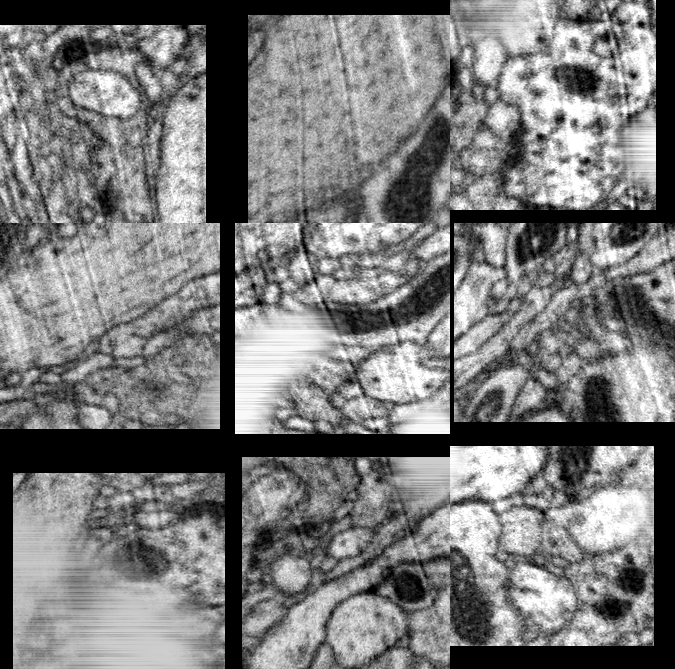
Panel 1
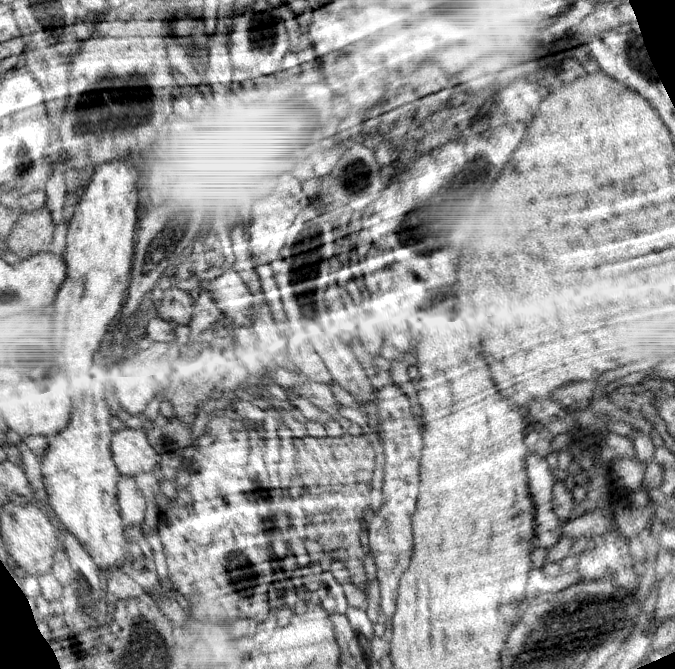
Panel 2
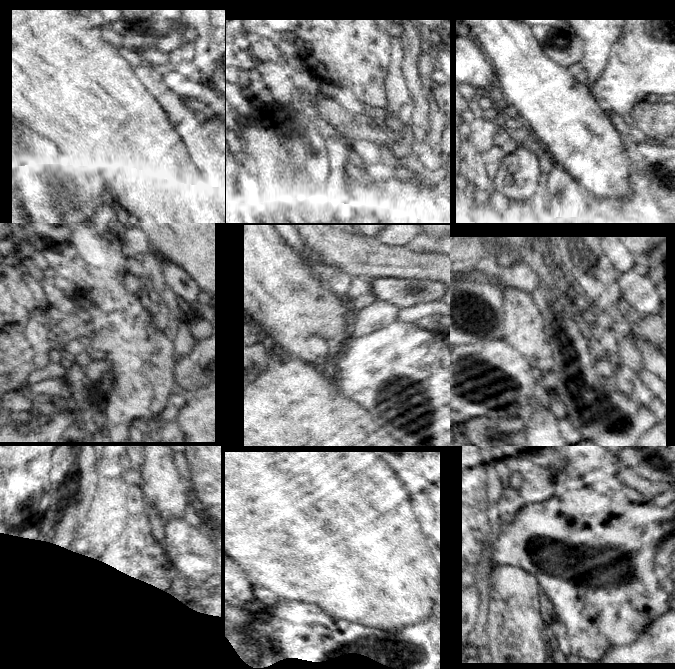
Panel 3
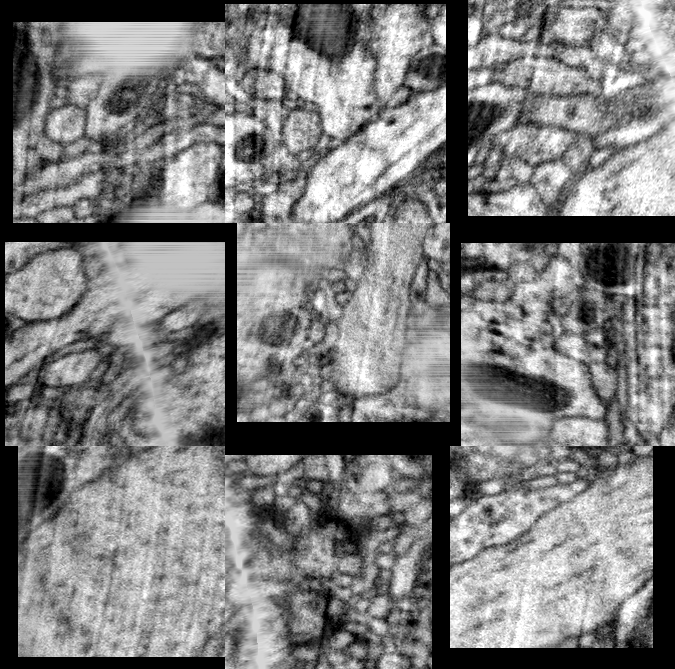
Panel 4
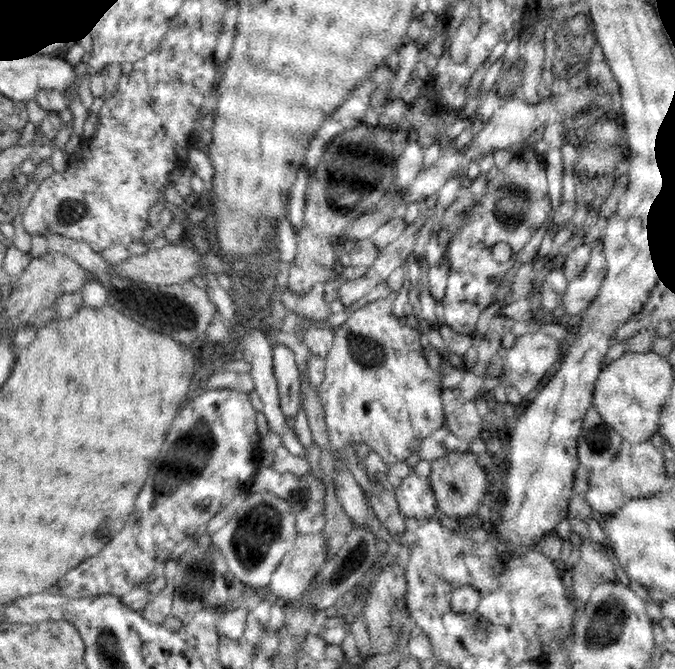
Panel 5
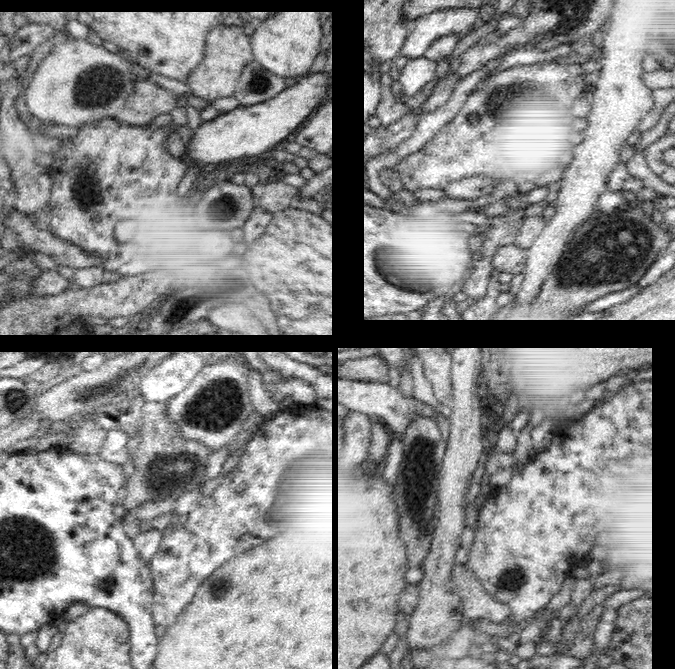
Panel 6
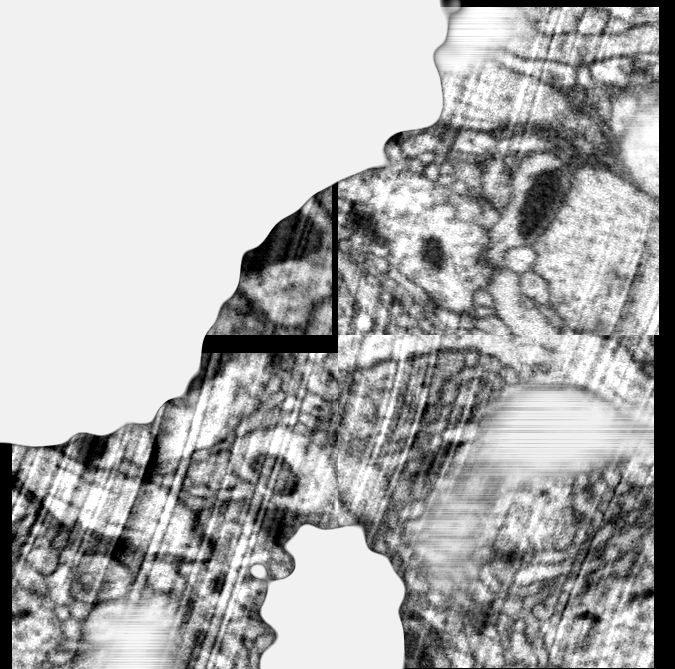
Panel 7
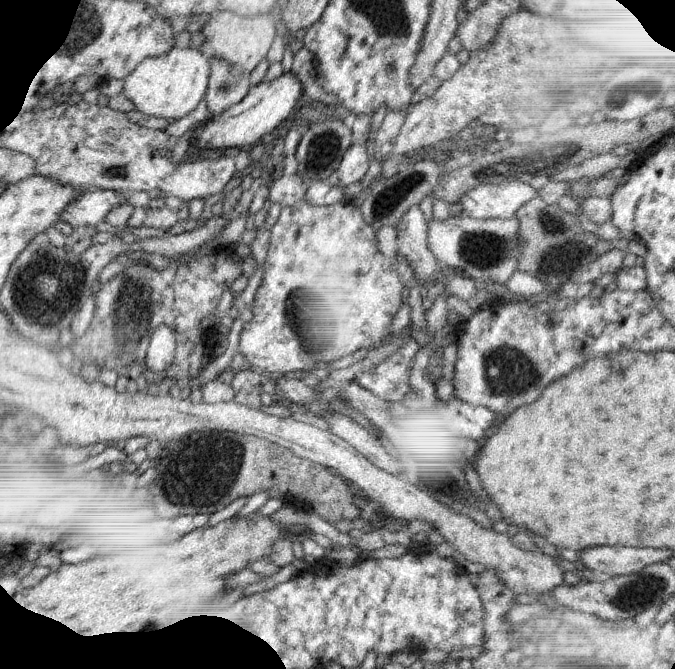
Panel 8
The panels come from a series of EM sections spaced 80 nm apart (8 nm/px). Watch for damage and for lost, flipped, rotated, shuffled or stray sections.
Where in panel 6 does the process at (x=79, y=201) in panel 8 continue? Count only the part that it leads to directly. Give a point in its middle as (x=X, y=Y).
(x=423, y=31)

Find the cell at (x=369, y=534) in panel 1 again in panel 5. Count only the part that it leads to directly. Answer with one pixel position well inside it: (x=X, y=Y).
(x=531, y=356)

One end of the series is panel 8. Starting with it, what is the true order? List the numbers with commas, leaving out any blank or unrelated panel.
8, 6, 5, 7, 3, 4, 2, 1

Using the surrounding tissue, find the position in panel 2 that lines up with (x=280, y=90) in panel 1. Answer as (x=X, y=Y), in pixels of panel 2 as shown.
(x=631, y=313)

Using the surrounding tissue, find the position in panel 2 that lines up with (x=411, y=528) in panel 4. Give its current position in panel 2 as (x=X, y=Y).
(x=656, y=574)

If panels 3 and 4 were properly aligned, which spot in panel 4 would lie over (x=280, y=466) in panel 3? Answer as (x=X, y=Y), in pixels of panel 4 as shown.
(x=130, y=554)

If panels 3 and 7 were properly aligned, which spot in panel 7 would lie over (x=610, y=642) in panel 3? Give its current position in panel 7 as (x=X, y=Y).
(x=317, y=306)

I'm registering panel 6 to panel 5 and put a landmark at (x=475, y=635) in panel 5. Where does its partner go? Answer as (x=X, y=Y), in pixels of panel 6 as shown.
(x=93, y=228)

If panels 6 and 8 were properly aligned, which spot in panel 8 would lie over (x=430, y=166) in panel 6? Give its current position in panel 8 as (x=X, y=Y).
(x=206, y=282)

